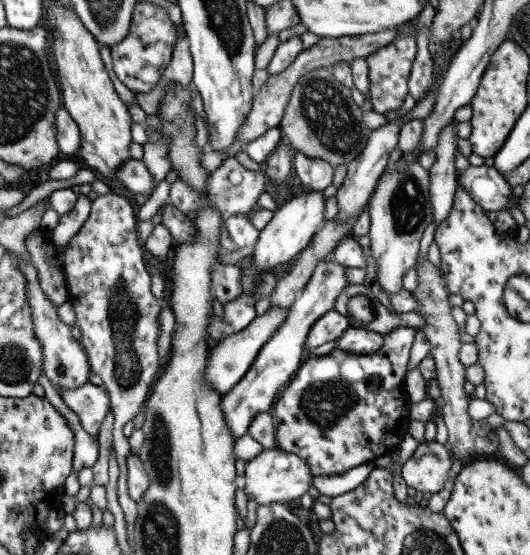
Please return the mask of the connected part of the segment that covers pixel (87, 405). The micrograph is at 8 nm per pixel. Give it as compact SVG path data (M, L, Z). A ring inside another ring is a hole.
M86 382L83 386L71 390L55 388L64 405L78 416L82 429L90 437L95 437L103 417L110 409L108 395L102 386Z

